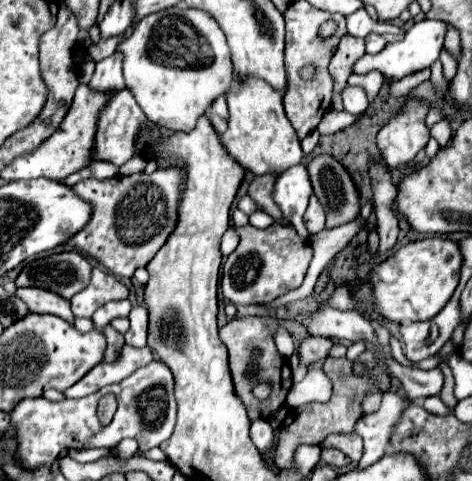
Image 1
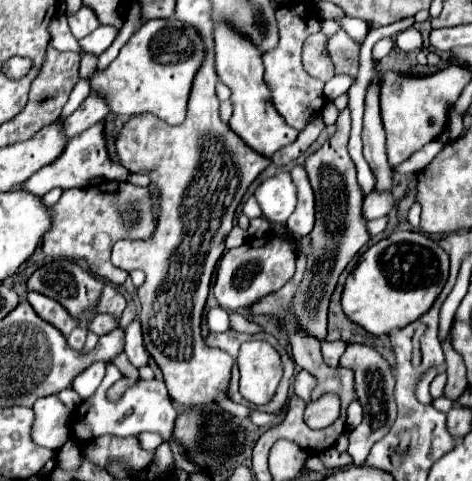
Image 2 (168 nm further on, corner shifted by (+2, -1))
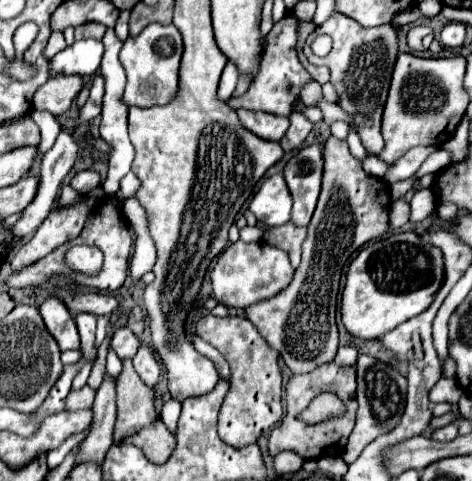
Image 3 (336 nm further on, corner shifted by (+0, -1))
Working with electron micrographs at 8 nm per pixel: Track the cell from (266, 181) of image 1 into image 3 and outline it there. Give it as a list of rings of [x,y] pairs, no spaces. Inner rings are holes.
[[[292,112],[292,116],[290,116],[290,128],[284,134],[284,140],[280,140],[280,146],[284,148],[284,152],[290,152],[290,150],[298,148],[304,142],[304,138],[310,134],[312,126],[314,124],[304,114]]]

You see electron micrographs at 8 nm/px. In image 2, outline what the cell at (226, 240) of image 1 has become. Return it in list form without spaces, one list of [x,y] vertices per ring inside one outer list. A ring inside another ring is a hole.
[[[238,224],[230,230],[230,234],[226,236],[226,250],[230,248],[236,248],[236,246],[242,246],[246,240],[246,230],[242,230]]]

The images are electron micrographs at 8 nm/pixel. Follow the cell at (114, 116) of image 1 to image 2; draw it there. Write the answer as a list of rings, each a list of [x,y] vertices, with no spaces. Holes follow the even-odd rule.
[[[100,120],[100,124],[96,124],[94,128],[82,132],[82,136],[74,136],[74,140],[70,140],[68,146],[66,146],[66,150],[62,152],[62,156],[60,156],[56,162],[52,162],[52,164],[40,168],[30,180],[24,182],[24,188],[26,188],[28,192],[34,192],[36,196],[44,196],[46,192],[50,192],[52,188],[58,188],[58,186],[60,186],[62,190],[66,190],[66,188],[82,188],[82,186],[90,184],[92,180],[96,180],[96,178],[100,178],[100,176],[104,176],[104,178],[108,178],[108,180],[118,180],[118,182],[122,182],[122,180],[128,178],[128,174],[130,174],[130,172],[128,172],[122,164],[118,164],[118,162],[114,162],[114,160],[110,158],[108,148],[106,148],[104,120]]]

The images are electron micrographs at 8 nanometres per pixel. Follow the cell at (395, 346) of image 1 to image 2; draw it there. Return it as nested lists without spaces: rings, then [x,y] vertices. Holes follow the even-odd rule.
[[[431,368],[426,371],[421,378],[419,379],[416,386],[416,397],[417,399],[424,404],[432,404],[433,398],[430,396],[429,386],[434,377],[438,374],[436,368]]]

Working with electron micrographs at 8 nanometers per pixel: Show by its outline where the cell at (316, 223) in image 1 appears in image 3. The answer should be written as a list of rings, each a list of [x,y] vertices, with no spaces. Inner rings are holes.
[[[312,144],[294,154],[284,166],[284,180],[292,194],[292,222],[296,226],[306,226],[316,208],[316,200],[322,184],[322,148],[324,144]]]

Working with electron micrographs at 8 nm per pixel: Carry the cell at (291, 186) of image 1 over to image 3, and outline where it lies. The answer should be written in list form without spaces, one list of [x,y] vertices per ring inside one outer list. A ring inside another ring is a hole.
[[[274,174],[264,180],[260,192],[252,198],[248,210],[256,216],[256,220],[266,226],[282,226],[290,220],[292,198],[282,174]]]

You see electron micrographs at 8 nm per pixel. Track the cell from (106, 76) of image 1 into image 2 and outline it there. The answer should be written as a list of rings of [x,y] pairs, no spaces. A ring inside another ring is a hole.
[[[90,94],[90,96],[80,104],[80,108],[76,108],[74,114],[70,114],[70,116],[64,120],[66,136],[68,136],[68,138],[78,136],[78,134],[84,132],[86,128],[90,128],[92,124],[96,124],[98,120],[102,120],[108,112],[110,112],[110,108],[106,108],[106,100],[98,100],[98,96]]]

